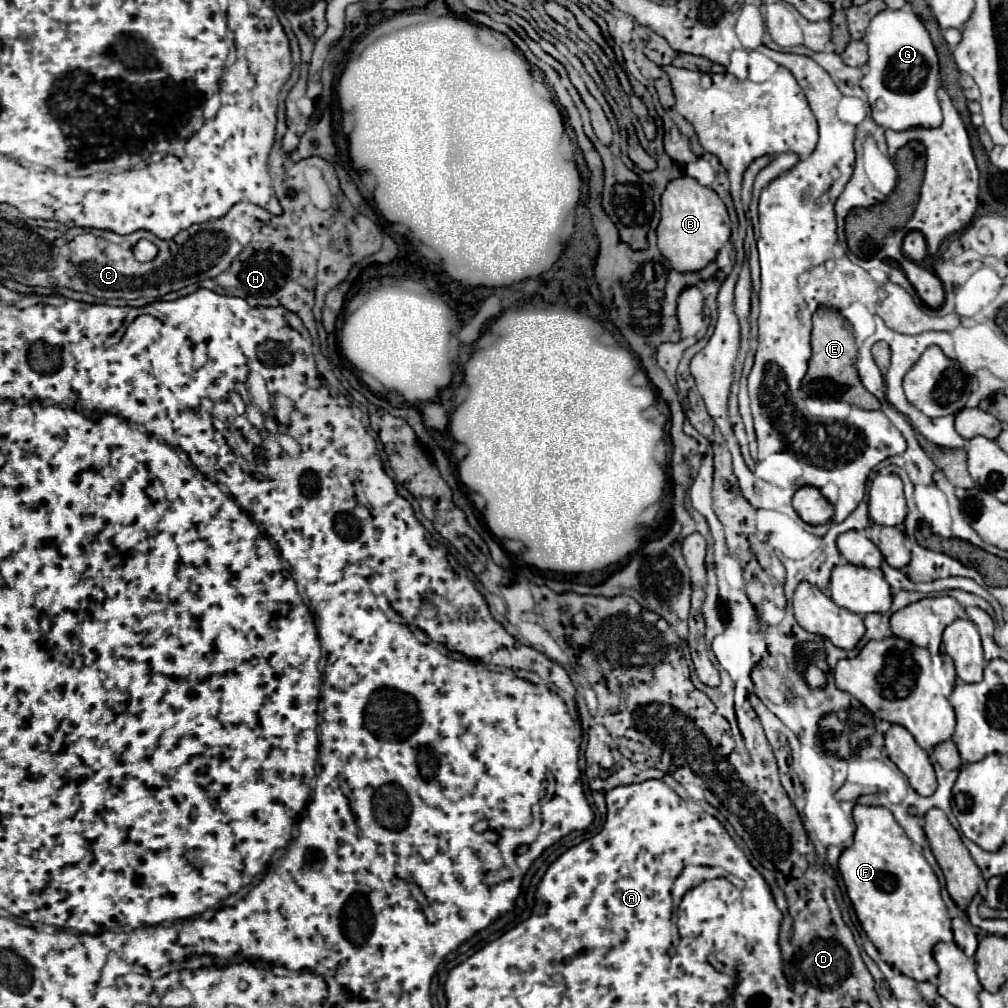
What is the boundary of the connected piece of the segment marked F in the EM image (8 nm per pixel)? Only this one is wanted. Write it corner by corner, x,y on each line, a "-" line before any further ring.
855,805
853,819
857,825
855,841
841,853
838,873
847,887
847,895
853,903
857,919
861,921
867,937
873,941
885,963
897,967
903,975
915,981
933,981
939,973
939,967
933,959
933,945
939,941
953,941
951,921
954,915
947,913
947,907
941,899
939,879
925,861
923,853
915,849
903,827
899,827
889,809

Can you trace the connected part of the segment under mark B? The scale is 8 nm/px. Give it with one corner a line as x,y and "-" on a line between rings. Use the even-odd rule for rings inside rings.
681,175
673,179
661,195
661,223
657,227
657,237
659,237
659,251
677,271
699,271
699,267
705,267
709,261
715,259
717,251
731,237
731,221
727,207
711,187
703,187
693,177

